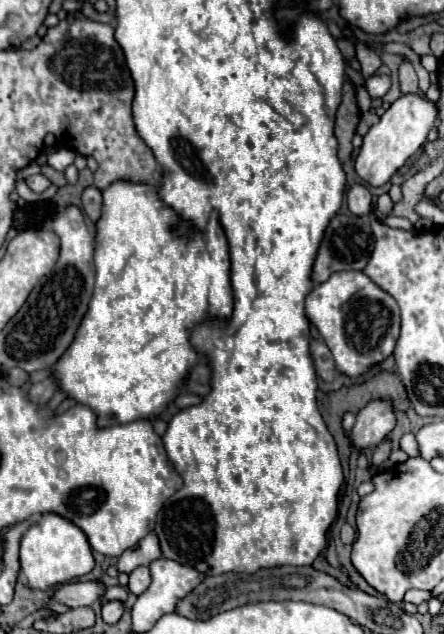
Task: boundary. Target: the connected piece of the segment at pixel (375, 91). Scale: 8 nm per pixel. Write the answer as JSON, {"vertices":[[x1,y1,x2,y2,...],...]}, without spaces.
{"vertices":[[372,76,366,80,366,88,372,98,382,98,390,88,390,76]]}

